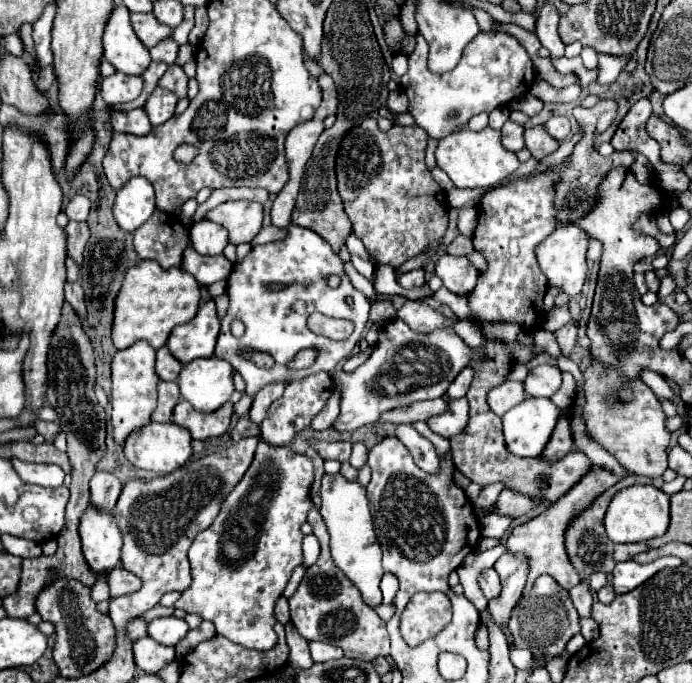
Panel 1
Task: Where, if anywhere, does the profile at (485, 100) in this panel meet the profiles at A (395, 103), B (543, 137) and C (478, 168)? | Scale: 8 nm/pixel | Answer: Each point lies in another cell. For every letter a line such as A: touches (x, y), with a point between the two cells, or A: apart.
A: touches (407, 98)
B: apart
C: touches (446, 135)

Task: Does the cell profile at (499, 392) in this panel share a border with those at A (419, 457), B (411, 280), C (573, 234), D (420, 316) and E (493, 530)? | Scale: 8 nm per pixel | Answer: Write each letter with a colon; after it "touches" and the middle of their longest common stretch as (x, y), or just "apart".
A: apart
B: apart
C: apart
D: apart
E: apart

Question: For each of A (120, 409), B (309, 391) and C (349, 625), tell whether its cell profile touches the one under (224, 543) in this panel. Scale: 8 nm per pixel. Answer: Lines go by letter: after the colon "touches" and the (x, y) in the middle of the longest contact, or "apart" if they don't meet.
A: apart
B: touches (273, 445)
C: touches (309, 511)

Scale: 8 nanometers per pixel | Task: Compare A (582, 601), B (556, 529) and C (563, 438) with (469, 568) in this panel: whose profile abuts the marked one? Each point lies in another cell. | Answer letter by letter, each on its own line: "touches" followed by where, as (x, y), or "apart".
A: apart
B: touches (505, 546)
C: apart

